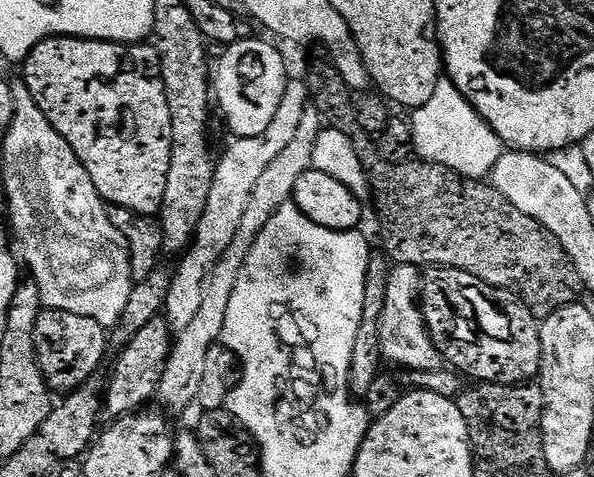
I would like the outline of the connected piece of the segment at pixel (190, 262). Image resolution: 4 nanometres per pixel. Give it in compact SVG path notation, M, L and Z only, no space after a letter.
M286 80L283 99L279 99L279 111L275 111L275 119L271 119L267 131L263 131L263 135L230 140L230 145L216 158L215 179L211 179L211 195L207 198L207 211L203 211L203 219L199 219L199 227L188 249L180 254L178 261L181 262L175 265L171 291L167 291L163 316L169 322L174 334L181 333L183 327L187 327L198 313L207 279L211 271L215 271L215 263L223 259L223 251L227 251L235 231L239 231L243 210L247 208L247 199L251 199L255 182L263 176L263 171L267 171L269 164L280 152L291 143L291 138L303 119L303 111L310 108L310 105L308 84L304 80Z

